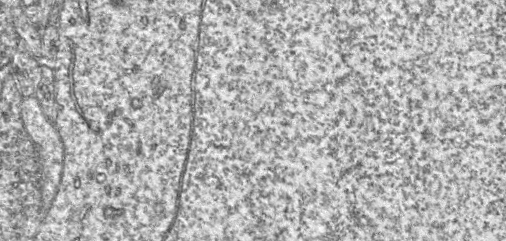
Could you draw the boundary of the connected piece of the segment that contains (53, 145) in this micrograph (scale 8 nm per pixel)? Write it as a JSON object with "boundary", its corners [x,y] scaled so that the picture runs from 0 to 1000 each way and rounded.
{"boundary":[[[67,394],[45,411],[40,469],[47,527],[71,606],[81,693],[81,809],[93,880],[123,739],[125,593],[109,515],[89,485]]]}

